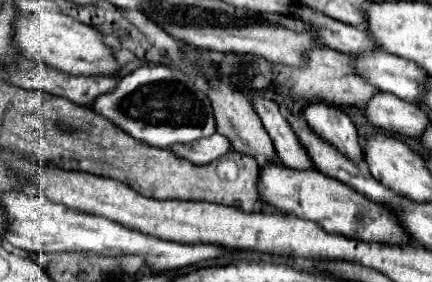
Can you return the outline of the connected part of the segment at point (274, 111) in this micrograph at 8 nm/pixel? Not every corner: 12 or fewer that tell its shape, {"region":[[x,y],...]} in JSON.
{"region":[[252,93],[252,105],[274,143],[280,163],[310,169],[278,103]]}

